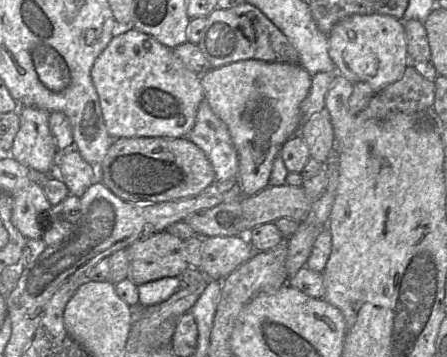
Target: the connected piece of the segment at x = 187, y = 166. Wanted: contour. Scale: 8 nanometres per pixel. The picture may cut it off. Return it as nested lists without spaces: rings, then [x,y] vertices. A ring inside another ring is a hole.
[[[121,137],[114,139],[98,166],[98,179],[130,203],[168,202],[194,196],[215,182],[213,166],[187,137]]]

